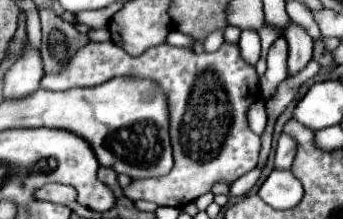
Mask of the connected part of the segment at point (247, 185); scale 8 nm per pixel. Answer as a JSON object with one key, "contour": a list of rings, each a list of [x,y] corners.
{"contour":[[[254,168],[254,170],[250,170],[248,174],[240,176],[240,178],[230,186],[230,194],[232,194],[232,196],[244,196],[244,194],[258,182],[260,174],[262,174],[262,168]]]}

